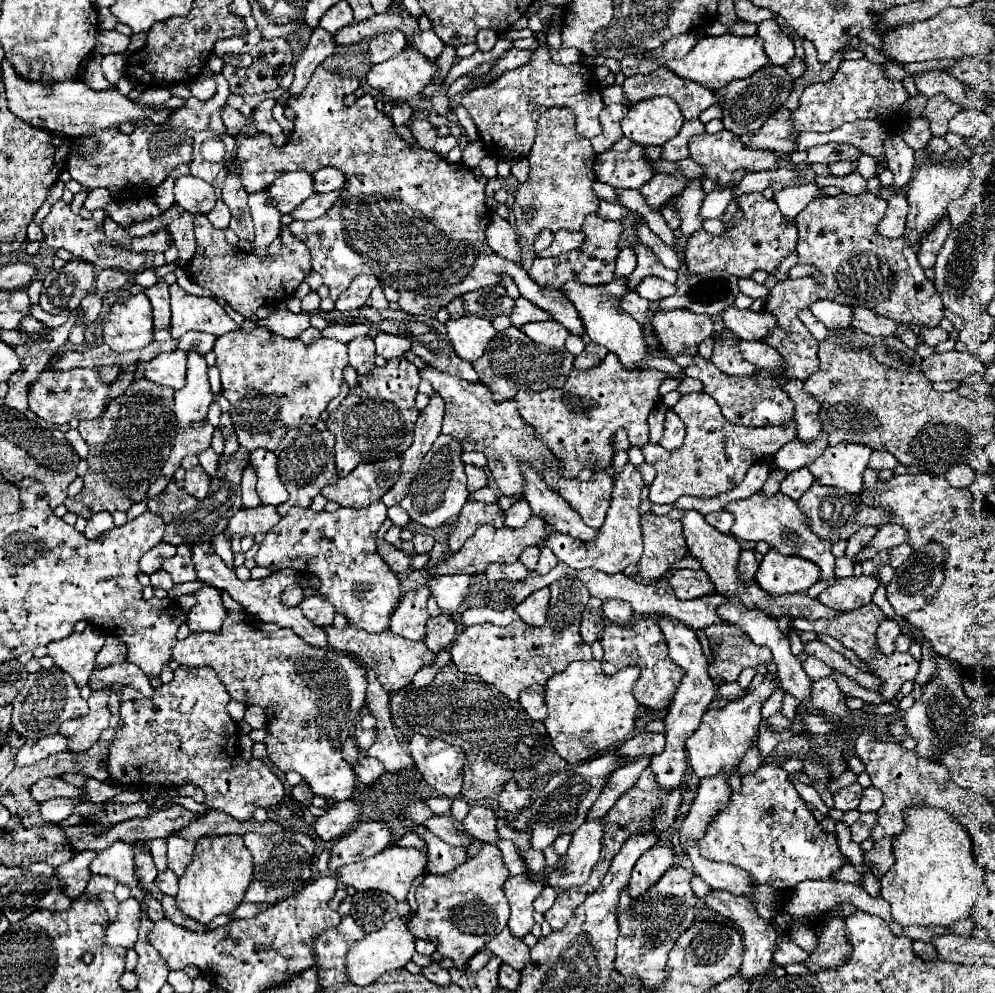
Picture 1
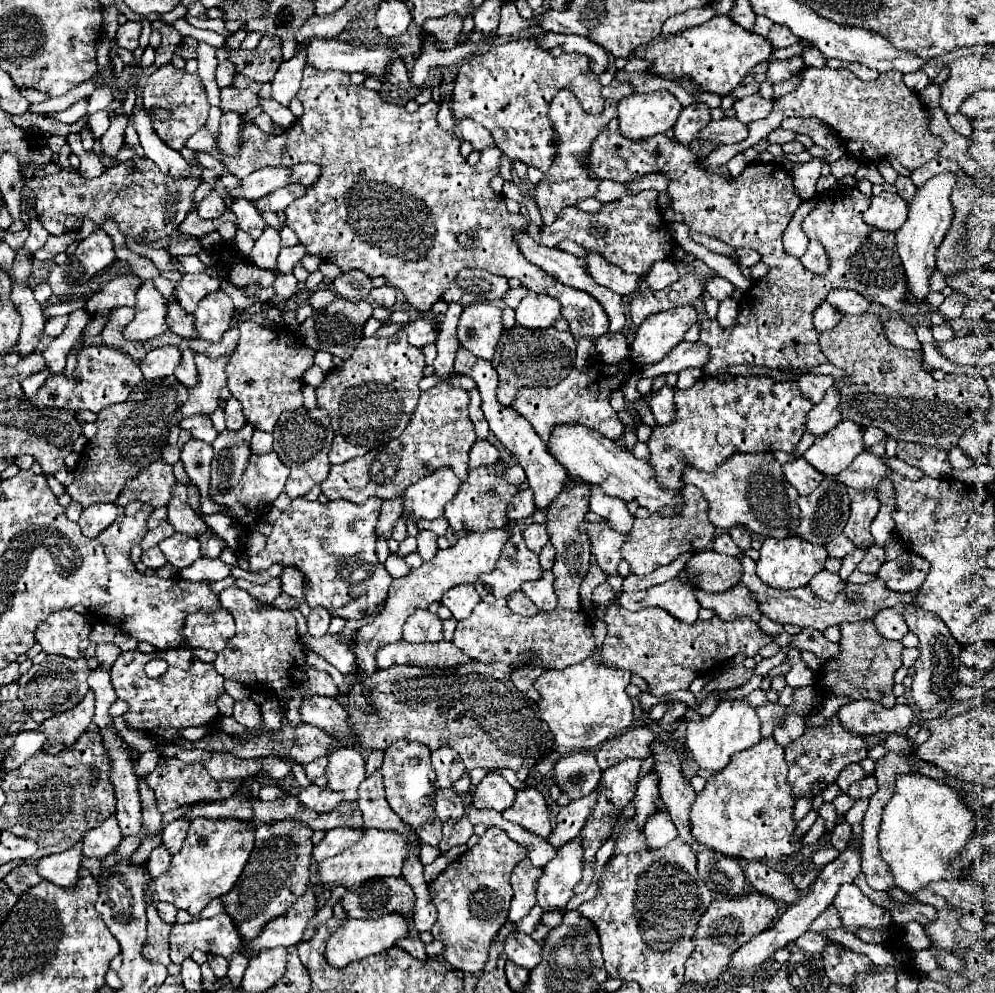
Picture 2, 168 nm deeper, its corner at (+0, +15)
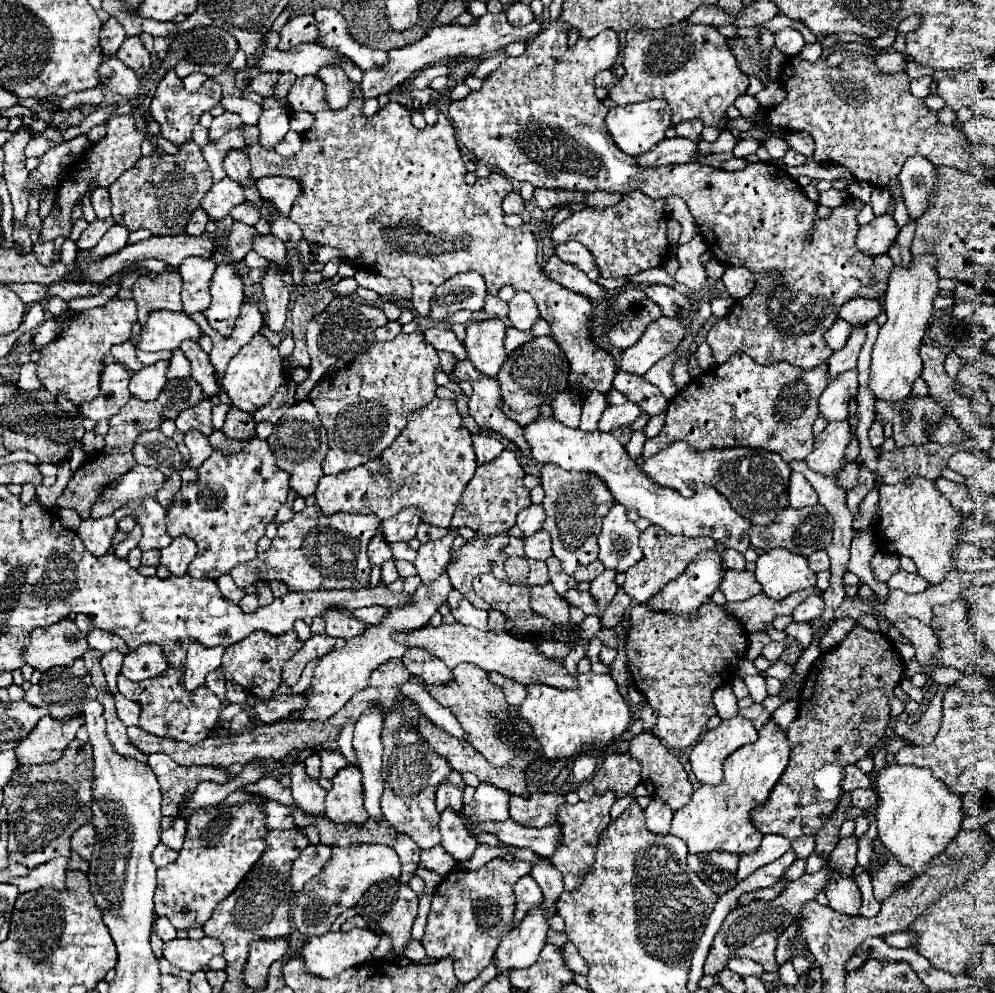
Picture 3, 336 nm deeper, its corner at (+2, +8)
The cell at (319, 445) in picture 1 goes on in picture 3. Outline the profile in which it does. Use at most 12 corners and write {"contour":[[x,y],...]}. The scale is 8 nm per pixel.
{"contour":[[312,402],[292,404],[268,444],[290,488],[316,492],[328,452]]}

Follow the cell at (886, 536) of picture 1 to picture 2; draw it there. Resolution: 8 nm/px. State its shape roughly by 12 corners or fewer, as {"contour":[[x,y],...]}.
{"contour":[[844,535],[826,543],[828,557],[844,559],[854,545]]}

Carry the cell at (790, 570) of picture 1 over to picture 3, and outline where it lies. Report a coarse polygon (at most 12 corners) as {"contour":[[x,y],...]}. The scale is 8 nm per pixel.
{"contour":[[786,548],[762,552],[754,574],[782,600],[816,586],[808,558]]}

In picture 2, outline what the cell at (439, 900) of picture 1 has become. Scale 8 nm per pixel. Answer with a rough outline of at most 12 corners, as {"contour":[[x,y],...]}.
{"contour":[[492,827],[428,883],[430,933],[454,969],[484,969],[528,853]]}

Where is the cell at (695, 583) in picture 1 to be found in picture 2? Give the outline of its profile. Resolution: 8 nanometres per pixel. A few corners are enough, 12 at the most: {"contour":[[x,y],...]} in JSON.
{"contour":[[704,551],[686,567],[708,593],[740,583],[736,557]]}

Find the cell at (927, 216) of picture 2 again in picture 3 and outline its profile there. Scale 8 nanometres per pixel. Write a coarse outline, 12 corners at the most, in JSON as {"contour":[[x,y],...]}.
{"contour":[[936,256],[894,266],[886,324],[872,350],[870,390],[910,394],[940,294]]}

